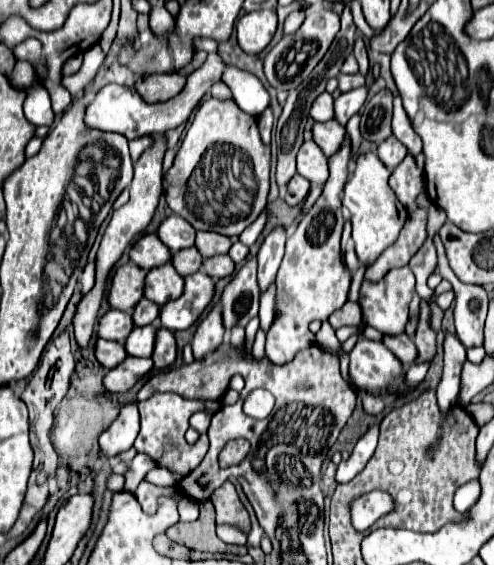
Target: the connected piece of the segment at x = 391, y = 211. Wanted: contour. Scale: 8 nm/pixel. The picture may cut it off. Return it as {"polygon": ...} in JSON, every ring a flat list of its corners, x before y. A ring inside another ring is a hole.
{"polygon":[[376,152,362,153,356,159,356,169,352,177,344,185,342,205,350,211,350,225,352,225,352,239,356,245,356,255,362,265,370,265,378,259,378,255,394,243,398,237,408,213,396,199,394,191,388,185,390,171,384,167]]}

